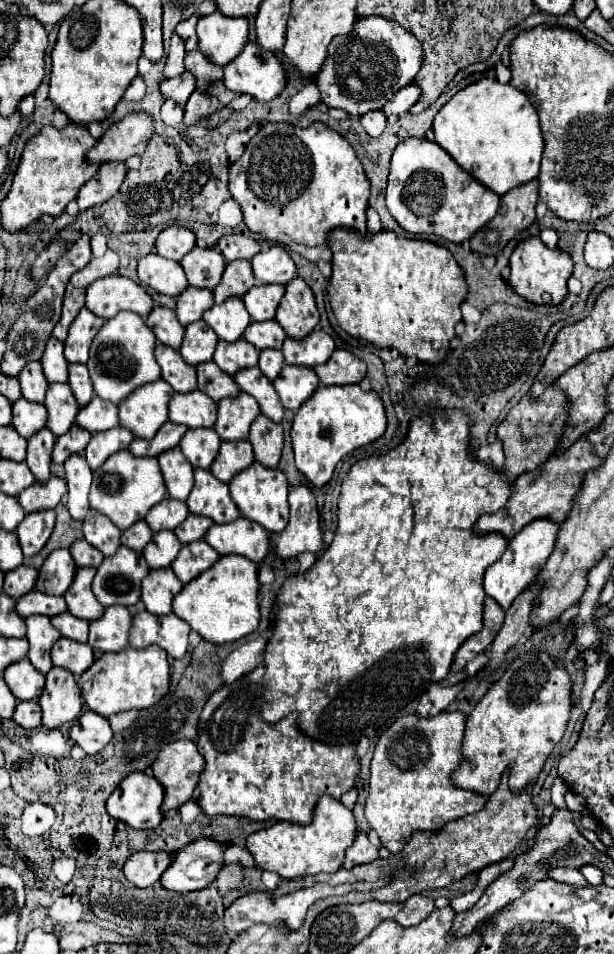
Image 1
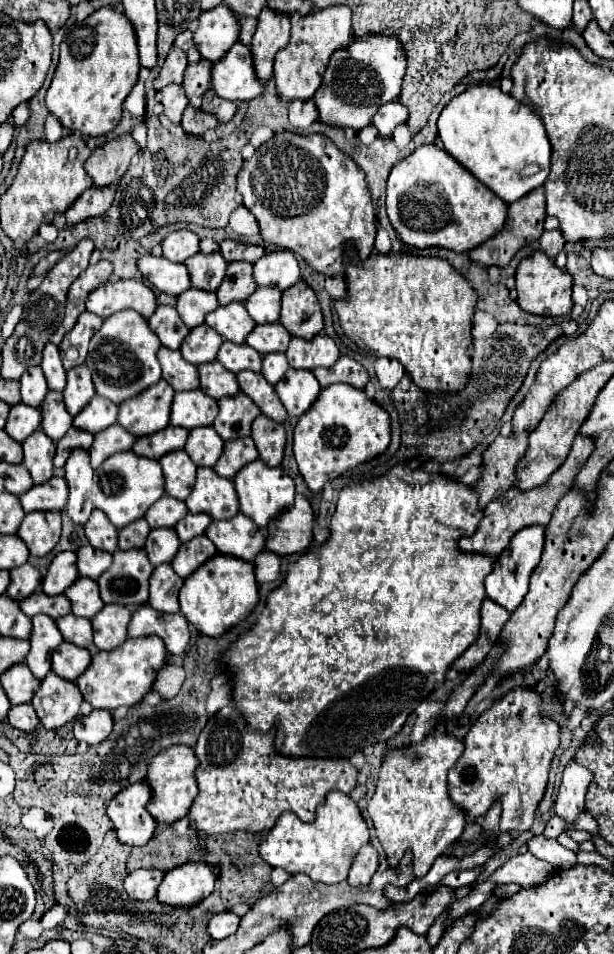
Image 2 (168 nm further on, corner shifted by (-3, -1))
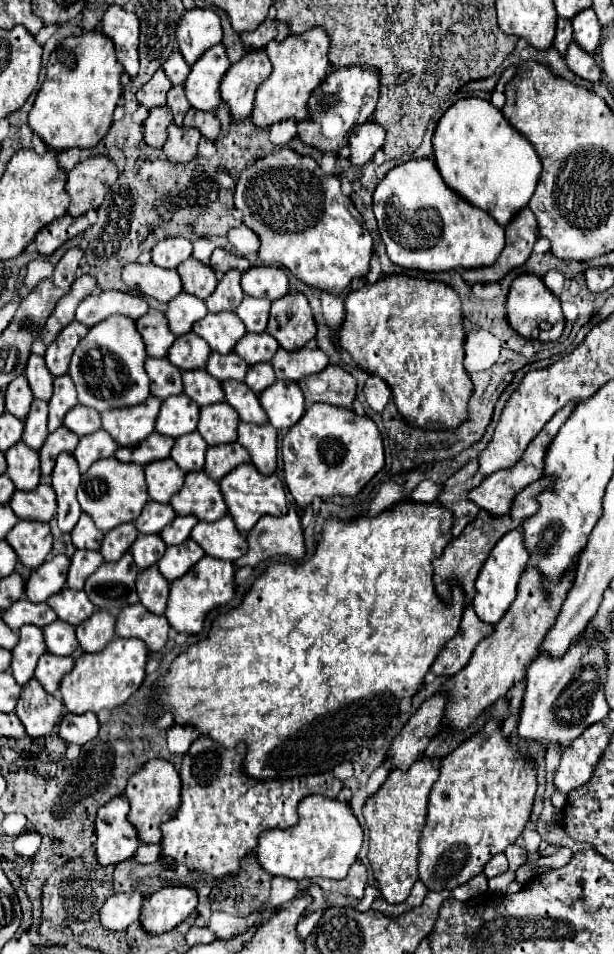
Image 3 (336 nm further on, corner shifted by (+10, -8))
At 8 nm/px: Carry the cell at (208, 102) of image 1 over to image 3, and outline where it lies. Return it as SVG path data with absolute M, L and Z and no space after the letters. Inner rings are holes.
M169 125L169 135L163 145L163 153L171 163L189 163L197 157L197 145L199 145L201 133L185 127L173 127Z

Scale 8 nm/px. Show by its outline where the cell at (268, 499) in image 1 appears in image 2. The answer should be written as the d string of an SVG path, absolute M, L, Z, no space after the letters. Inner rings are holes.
M260 458L246 464L234 478L234 488L238 492L242 514L250 516L260 528L266 528L268 522L276 520L280 514L294 506L294 480L282 470L282 466L270 468Z

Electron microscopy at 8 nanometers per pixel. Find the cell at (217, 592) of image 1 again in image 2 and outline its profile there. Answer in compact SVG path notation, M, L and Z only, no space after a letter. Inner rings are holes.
M216 554L184 580L178 600L182 614L198 632L218 638L226 630L244 622L258 604L258 582L254 576L254 564L238 560L234 556Z

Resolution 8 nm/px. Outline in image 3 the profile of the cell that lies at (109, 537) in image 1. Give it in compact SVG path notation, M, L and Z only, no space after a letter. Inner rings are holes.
M83 513L79 523L75 525L75 529L71 531L71 539L77 549L95 549L97 551L101 547L103 533L95 527L93 519L87 513Z

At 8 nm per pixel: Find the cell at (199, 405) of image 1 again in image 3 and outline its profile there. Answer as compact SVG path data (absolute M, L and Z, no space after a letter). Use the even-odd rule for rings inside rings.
M185 393L173 395L161 403L161 411L155 423L155 431L167 437L181 437L193 433L199 423L199 405Z

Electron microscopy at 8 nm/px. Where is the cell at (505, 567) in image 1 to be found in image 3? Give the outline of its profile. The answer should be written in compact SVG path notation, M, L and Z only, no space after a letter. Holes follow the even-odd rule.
M517 529L509 531L491 549L491 555L483 563L479 577L475 581L477 591L475 591L475 599L473 599L473 609L481 621L495 625L503 617L503 613L509 609L509 605L513 603L513 599L517 595L517 583L525 569L525 563L527 563L527 551L523 545L523 535Z

